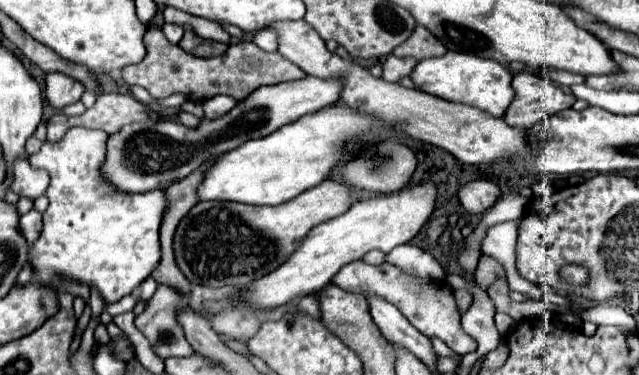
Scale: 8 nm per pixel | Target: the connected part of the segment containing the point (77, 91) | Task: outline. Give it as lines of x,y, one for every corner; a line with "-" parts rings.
51,72
47,74
47,102
57,108
57,110
63,110
65,106
81,100
81,94
83,94
83,84
79,84
77,80
71,80
69,76
63,76
63,74
57,74
57,72

